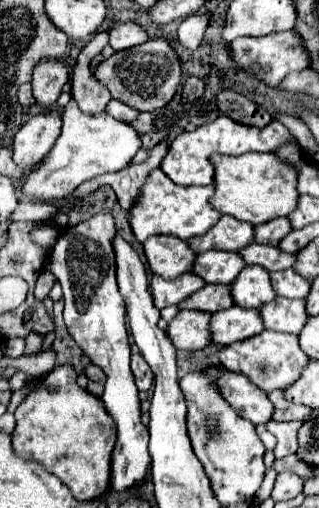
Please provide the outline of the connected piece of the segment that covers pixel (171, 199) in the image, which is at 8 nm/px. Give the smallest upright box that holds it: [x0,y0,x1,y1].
[129,168,221,242]

